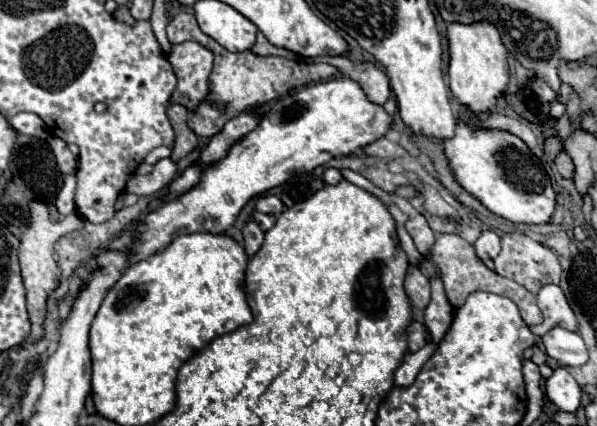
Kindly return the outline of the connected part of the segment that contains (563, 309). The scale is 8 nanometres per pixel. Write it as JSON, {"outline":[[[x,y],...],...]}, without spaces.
{"outline":[[[546,284],[538,292],[538,306],[544,314],[544,322],[540,326],[530,326],[532,334],[544,336],[552,326],[564,326],[566,330],[578,330],[576,316],[572,308],[568,306],[568,300],[560,286],[556,284]]]}

